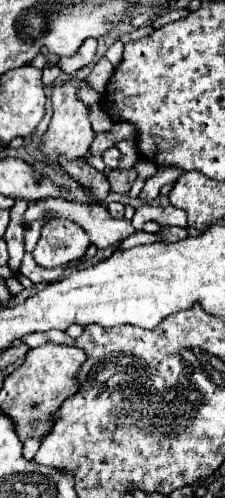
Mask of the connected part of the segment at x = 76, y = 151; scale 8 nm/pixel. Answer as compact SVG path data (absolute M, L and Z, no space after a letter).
M71 80L63 86L55 86L53 88L53 96L51 96L51 102L53 102L53 116L51 116L51 124L47 128L47 132L43 134L41 138L41 144L39 144L39 150L45 154L45 162L47 164L59 164L59 158L67 158L67 160L77 160L77 158L85 158L87 156L87 148L89 144L93 142L93 136L95 132L91 130L91 122L89 122L89 110L85 104L81 104L77 100L77 90L81 86L85 86L87 82L77 82L77 80Z

